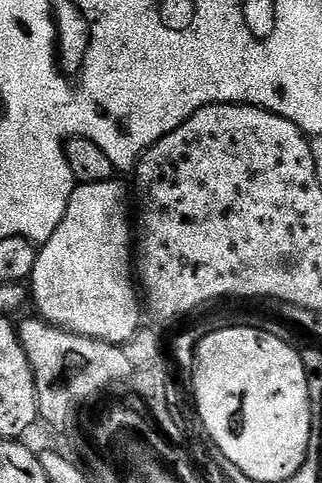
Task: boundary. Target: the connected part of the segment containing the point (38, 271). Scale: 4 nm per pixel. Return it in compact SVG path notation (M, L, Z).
M119 179L77 184L58 230L39 248L32 276L28 280L33 306L36 305L37 314L43 320L72 333L119 345L127 344L141 328L142 303L134 276L134 237L132 217L128 215L128 201L130 205L129 186L127 189Z

